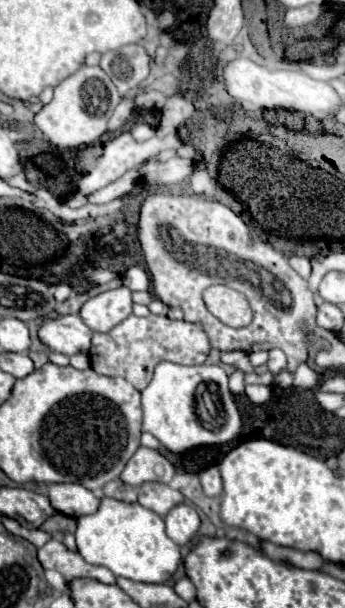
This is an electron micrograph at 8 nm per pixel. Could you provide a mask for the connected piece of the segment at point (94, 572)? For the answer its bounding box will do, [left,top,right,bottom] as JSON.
[38,539,116,585]

